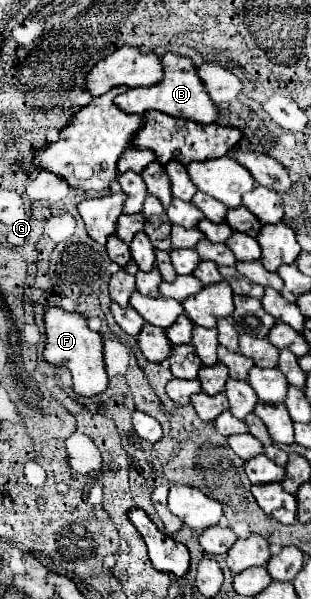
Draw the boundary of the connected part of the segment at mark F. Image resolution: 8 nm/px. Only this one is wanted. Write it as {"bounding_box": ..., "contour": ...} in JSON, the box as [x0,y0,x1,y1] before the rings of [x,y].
{"bounding_box":[44,306,108,396],"contour":[[[58,306],[46,310],[44,324],[46,324],[46,348],[44,348],[46,362],[62,364],[70,370],[76,394],[94,396],[104,392],[108,386],[108,374],[104,366],[104,342],[100,332],[90,330],[88,320],[78,312],[66,312]]]}

